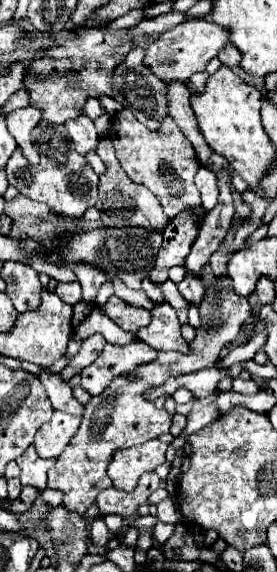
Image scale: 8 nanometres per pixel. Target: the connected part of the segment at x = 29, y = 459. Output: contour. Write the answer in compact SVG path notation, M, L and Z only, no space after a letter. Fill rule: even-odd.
M28 447L16 459L16 463L22 469L22 475L20 475L22 485L36 487L38 491L44 491L46 489L46 473L54 465L54 459L42 459L42 457L36 455L34 447Z

